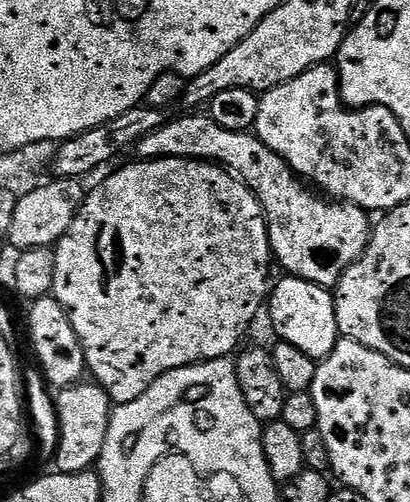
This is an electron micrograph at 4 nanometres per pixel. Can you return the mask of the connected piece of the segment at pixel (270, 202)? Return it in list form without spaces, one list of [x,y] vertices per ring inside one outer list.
[[[207,113],[183,114],[187,115],[172,123],[171,120],[164,122],[162,127],[150,131],[135,144],[134,154],[139,154],[136,156],[143,161],[198,159],[230,169],[263,205],[267,232],[271,238],[271,253],[278,266],[280,263],[288,275],[334,289],[345,269],[349,269],[349,265],[357,262],[367,250],[373,230],[372,216],[357,205],[332,201],[308,189],[291,166],[280,155],[273,153],[273,149],[266,147],[254,133],[221,129],[221,125],[217,125],[217,121],[213,121]]]

